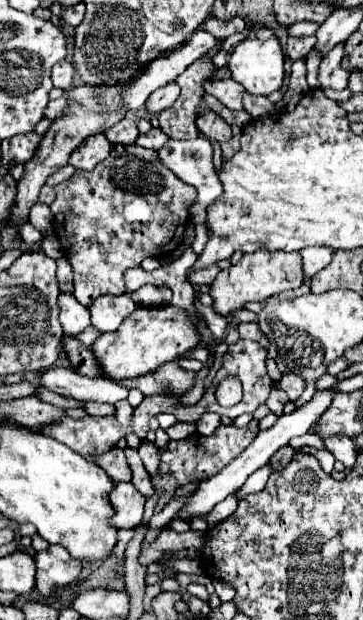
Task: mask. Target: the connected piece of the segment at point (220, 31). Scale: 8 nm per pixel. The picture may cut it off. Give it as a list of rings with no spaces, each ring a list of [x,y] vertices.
[[[212,16],[200,26],[200,30],[212,34],[214,38],[228,38],[228,36],[232,36],[236,32],[242,32],[244,28],[246,28],[246,24],[244,24],[244,20],[240,16],[234,16],[232,20],[222,20],[222,22],[216,16]]]

